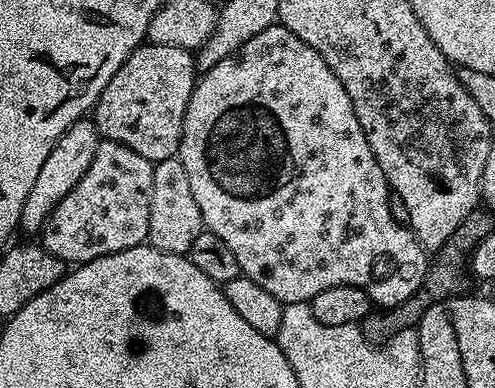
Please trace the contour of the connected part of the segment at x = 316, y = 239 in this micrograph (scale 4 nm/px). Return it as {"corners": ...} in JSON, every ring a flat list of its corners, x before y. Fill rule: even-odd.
{"corners":[[273,25,262,29,256,36,250,37,246,45,242,45,236,54,218,61,214,69,203,72,196,80,190,101,186,105,184,124,180,134,180,149,178,152,180,164,186,169,186,177,190,180,190,190,194,193,194,201,198,201,198,209,202,213,204,227,214,233,214,237,222,237,226,246,234,252,238,260,241,275,250,277,257,285,262,285,266,293,274,293,278,301,285,303,308,303,322,289,330,289,334,285,354,285,366,288,377,308,397,307,415,295,419,287,423,287,424,278,428,276,429,256,413,235,411,227,396,220,392,212,393,200,390,198,388,178,382,173,370,145,366,141,366,133,362,125,358,125,358,117,354,113,354,105,350,101,350,93,338,81,334,69,322,61,322,57,306,41,294,37,290,29,282,25],[379,259,389,259,392,268,388,275,376,279,372,284,372,274,376,271]]}

